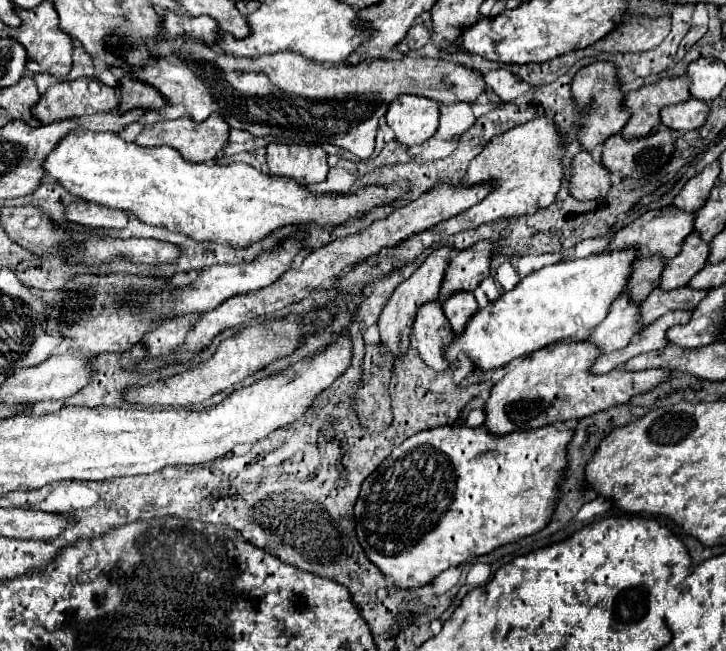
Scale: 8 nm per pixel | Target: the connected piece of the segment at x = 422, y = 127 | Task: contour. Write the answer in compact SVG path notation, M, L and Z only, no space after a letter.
M398 96L386 112L386 122L394 130L396 140L406 146L424 144L438 128L438 102L422 96Z

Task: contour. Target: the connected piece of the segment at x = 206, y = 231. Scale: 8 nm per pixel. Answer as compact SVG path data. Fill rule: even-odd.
M86 128L72 130L58 142L58 146L44 160L44 172L52 176L60 186L64 186L70 194L82 200L132 212L142 222L162 224L170 230L184 232L192 240L208 240L208 242L234 246L234 248L246 248L248 244L268 236L270 232L286 224L296 224L296 226L306 226L308 222L318 222L322 226L344 224L352 218L358 218L360 214L368 212L374 206L400 198L408 188L406 182L398 182L388 188L366 188L346 196L314 196L294 180L280 178L280 176L266 176L256 168L252 168L250 164L242 164L242 162L228 164L228 166L196 164L184 160L182 154L170 146L144 148L134 142L122 140L118 134L94 132Z

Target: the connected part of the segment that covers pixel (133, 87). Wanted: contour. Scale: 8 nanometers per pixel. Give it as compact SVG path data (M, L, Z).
M122 78L120 82L120 90L122 90L122 100L118 106L118 112L130 112L132 108L148 108L148 110L160 110L162 106L166 106L168 102L164 100L164 96L154 88L148 86L136 78Z

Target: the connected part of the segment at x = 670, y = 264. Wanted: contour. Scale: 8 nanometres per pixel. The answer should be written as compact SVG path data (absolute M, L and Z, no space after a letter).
M692 232L684 244L678 256L668 260L664 264L662 276L660 276L660 290L672 290L672 288L682 288L688 284L688 280L704 268L708 256L708 244L700 240L696 232Z

